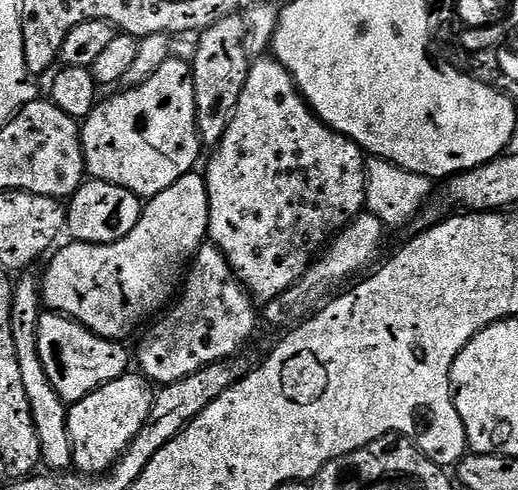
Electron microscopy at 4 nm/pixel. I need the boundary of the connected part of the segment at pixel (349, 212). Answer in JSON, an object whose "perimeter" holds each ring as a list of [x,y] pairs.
{"perimeter":[[[267,54],[259,61],[252,63],[247,69],[245,84],[241,90],[241,96],[235,106],[235,113],[231,115],[229,126],[221,138],[221,142],[214,145],[211,161],[207,164],[205,179],[207,182],[207,193],[209,194],[209,233],[210,243],[219,247],[221,254],[229,262],[243,287],[251,293],[256,301],[266,302],[277,300],[285,290],[289,290],[294,284],[299,283],[307,269],[311,267],[316,259],[317,253],[334,237],[343,231],[356,216],[364,211],[367,199],[365,198],[365,186],[367,185],[367,160],[363,149],[358,148],[353,141],[345,138],[340,132],[332,130],[318,114],[313,111],[299,93],[299,87],[295,79],[289,74],[289,70],[283,63],[275,59],[274,55]]]}

